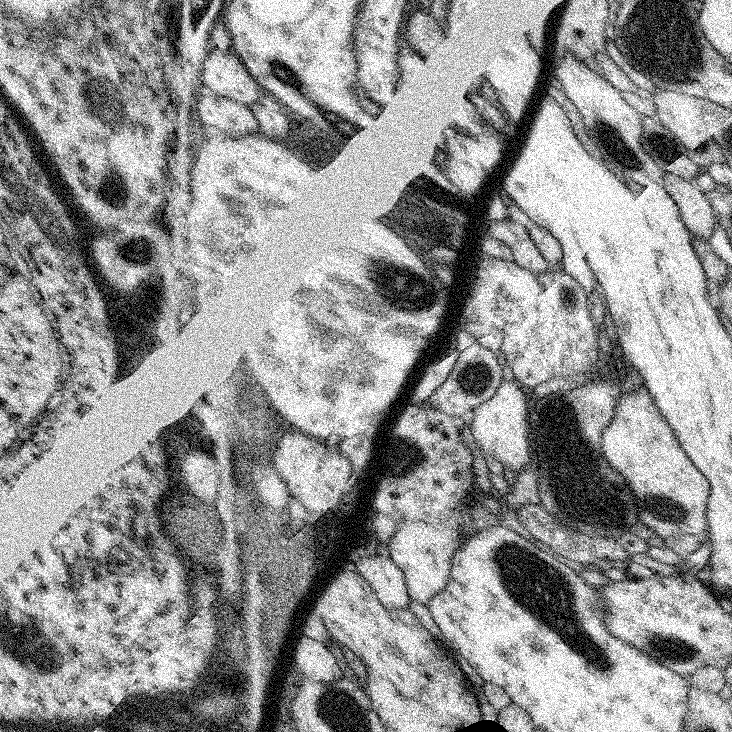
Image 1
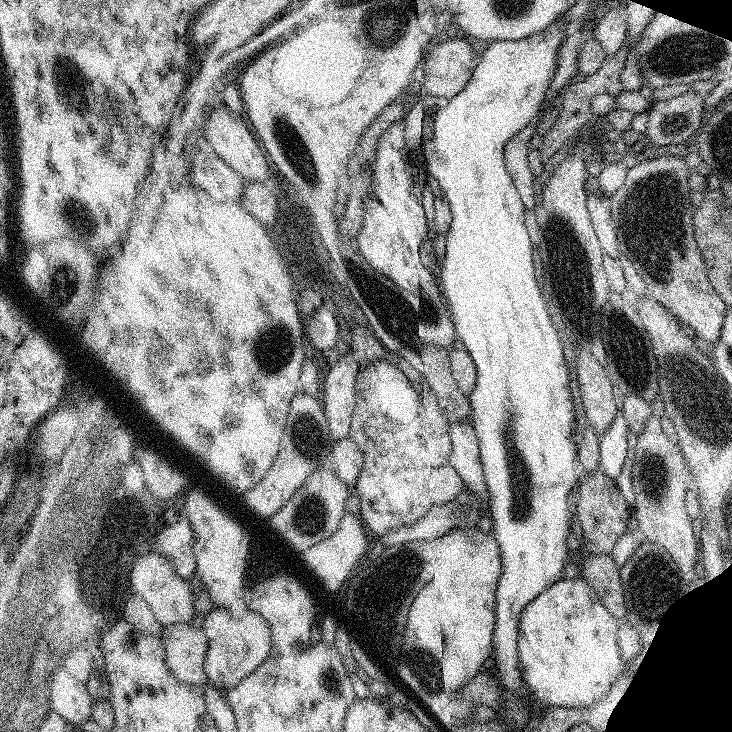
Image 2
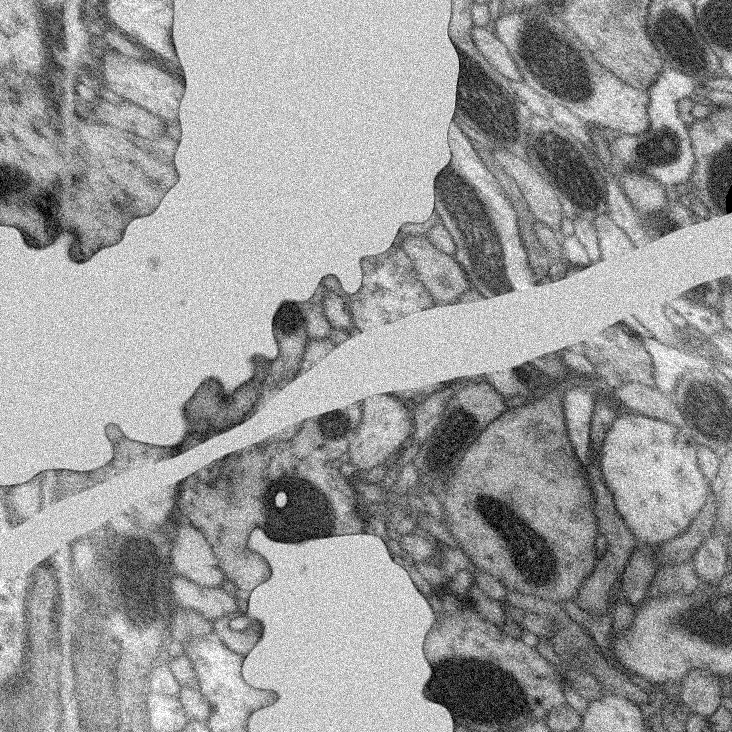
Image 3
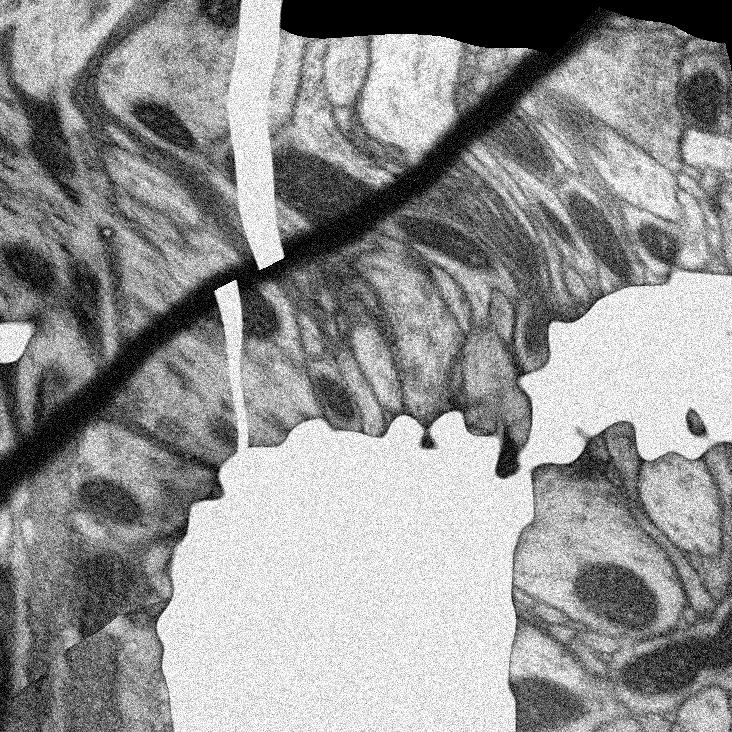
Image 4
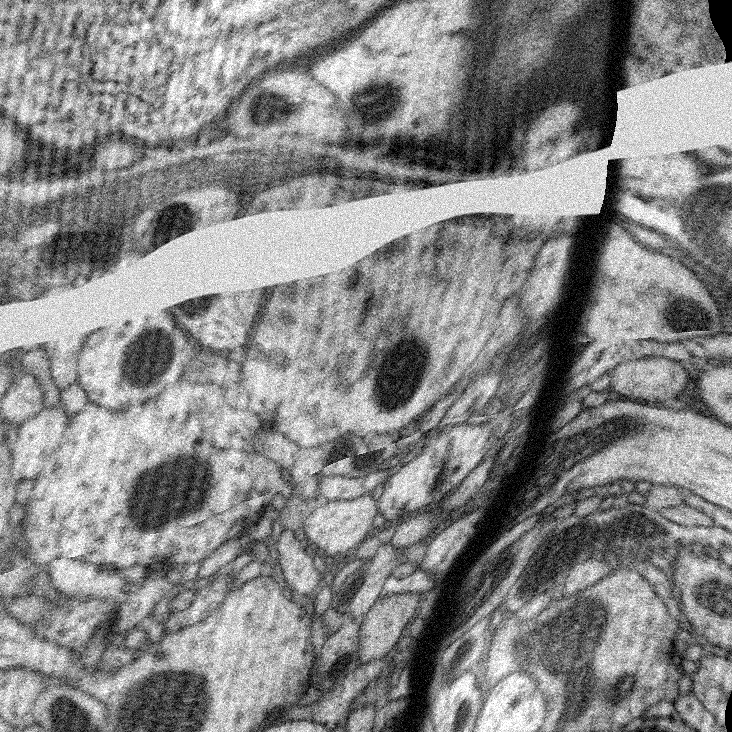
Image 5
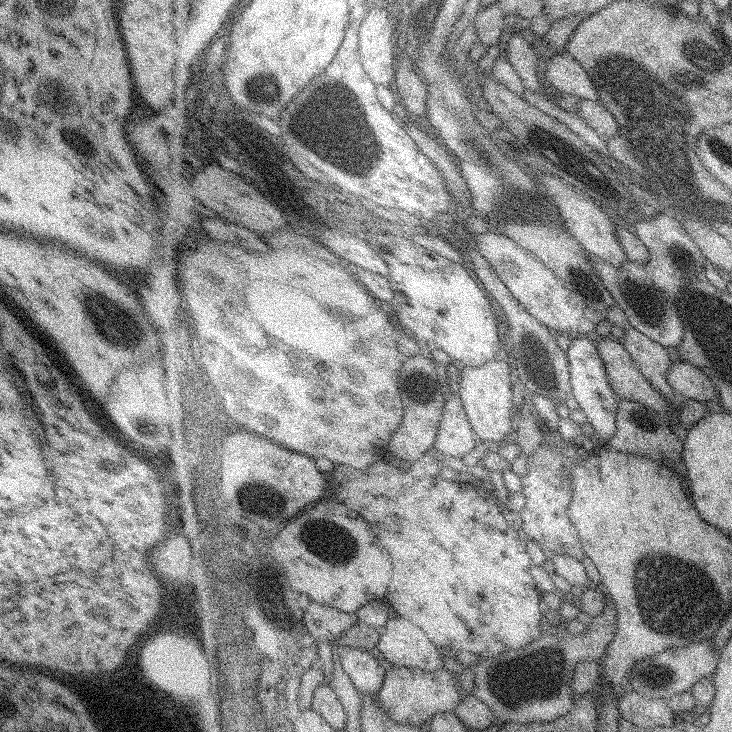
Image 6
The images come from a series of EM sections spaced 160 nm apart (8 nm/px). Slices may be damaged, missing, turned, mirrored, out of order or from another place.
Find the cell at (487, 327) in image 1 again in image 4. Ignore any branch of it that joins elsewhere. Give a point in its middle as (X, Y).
(430, 355)

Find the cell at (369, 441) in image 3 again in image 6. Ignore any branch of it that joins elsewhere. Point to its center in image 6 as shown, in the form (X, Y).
(487, 391)

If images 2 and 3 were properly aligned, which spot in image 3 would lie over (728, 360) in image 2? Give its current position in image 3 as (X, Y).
(663, 141)

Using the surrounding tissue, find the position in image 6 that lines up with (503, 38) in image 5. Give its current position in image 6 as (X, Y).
(33, 169)

